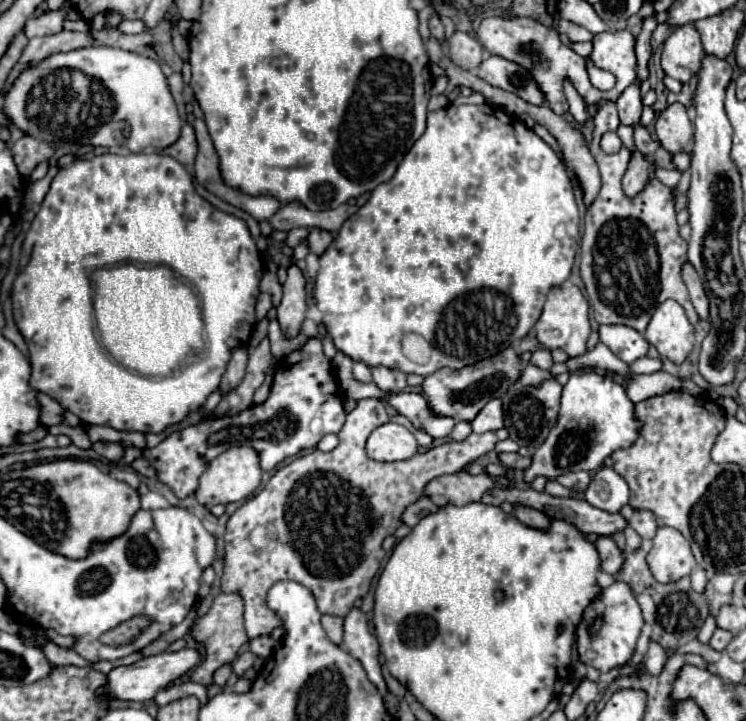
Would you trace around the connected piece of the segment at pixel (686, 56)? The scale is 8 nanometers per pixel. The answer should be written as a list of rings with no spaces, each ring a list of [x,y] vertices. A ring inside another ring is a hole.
[[[692,23],[676,27],[670,37],[664,41],[662,49],[662,69],[666,75],[686,83],[700,69],[704,57],[700,33]]]

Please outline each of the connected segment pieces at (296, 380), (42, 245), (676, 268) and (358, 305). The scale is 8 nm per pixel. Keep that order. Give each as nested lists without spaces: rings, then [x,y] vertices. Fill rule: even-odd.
[[[310,339],[300,351],[294,351],[276,369],[274,381],[290,385],[290,397],[268,397],[266,403],[244,409],[232,417],[214,417],[198,425],[172,433],[154,449],[144,449],[144,457],[156,469],[162,483],[166,483],[176,497],[184,499],[196,491],[200,475],[208,463],[236,445],[248,445],[260,455],[262,471],[272,471],[276,465],[300,451],[316,449],[326,433],[338,433],[344,425],[346,413],[342,409],[342,391],[336,383],[332,363],[322,351],[318,339]]]
[[[106,153],[90,161],[76,161],[68,169],[58,171],[28,232],[34,232],[34,249],[26,269],[14,281],[12,309],[14,321],[30,351],[30,387],[58,401],[64,409],[80,417],[82,423],[108,425],[118,431],[162,433],[168,425],[180,423],[192,411],[198,411],[208,395],[218,389],[232,349],[250,339],[256,323],[254,305],[260,293],[258,283],[264,263],[246,223],[234,215],[218,211],[202,199],[196,193],[188,171],[172,157],[160,153],[136,153],[126,157]],[[126,261],[166,265],[176,277],[190,281],[202,305],[204,333],[208,337],[204,359],[186,365],[170,377],[142,377],[118,365],[102,349],[94,337],[90,273]]]
[[[602,103],[592,121],[594,139],[590,151],[600,167],[602,189],[586,211],[580,245],[580,277],[586,285],[594,319],[600,325],[628,325],[644,333],[656,307],[666,299],[674,299],[684,307],[690,323],[698,325],[700,319],[686,293],[686,283],[682,281],[682,267],[688,261],[688,245],[678,233],[674,195],[670,187],[666,187],[658,177],[652,177],[638,195],[626,197],[622,189],[622,177],[630,161],[630,149],[622,145],[618,153],[608,155],[600,147],[602,135],[616,131],[620,125],[616,103]]]
[[[452,103],[444,109],[428,113],[428,127],[424,135],[406,153],[406,157],[396,169],[396,175],[388,183],[382,183],[372,191],[368,203],[342,225],[338,237],[324,251],[324,255],[320,257],[320,271],[314,287],[316,307],[324,313],[322,323],[326,325],[328,337],[334,341],[334,347],[342,351],[346,357],[350,357],[352,361],[362,361],[372,369],[388,367],[388,369],[400,369],[404,373],[416,373],[422,377],[442,367],[462,369],[486,357],[492,357],[494,353],[500,353],[502,349],[516,345],[518,339],[526,337],[526,333],[532,329],[532,325],[538,321],[542,313],[542,305],[548,291],[554,285],[562,285],[572,271],[576,247],[578,247],[578,235],[580,235],[578,223],[580,217],[572,191],[572,181],[558,155],[552,151],[552,147],[548,147],[516,115],[510,115],[496,105],[486,103],[486,113],[484,113],[484,105]],[[410,331],[422,335],[426,341],[430,341],[430,345],[436,345],[432,349],[432,357],[428,365],[416,365],[402,355],[400,337]]]

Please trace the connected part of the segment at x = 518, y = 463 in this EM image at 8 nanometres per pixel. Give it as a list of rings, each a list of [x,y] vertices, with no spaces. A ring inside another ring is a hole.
[[[500,453],[500,463],[506,467],[506,469],[518,469],[518,471],[524,471],[528,465],[530,465],[530,457],[520,457],[518,453]]]

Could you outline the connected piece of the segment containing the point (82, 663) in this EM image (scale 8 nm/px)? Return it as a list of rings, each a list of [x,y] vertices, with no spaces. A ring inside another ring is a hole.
[[[48,641],[44,647],[40,647],[42,653],[48,657],[48,661],[52,665],[78,665],[78,667],[88,667],[90,663],[86,659],[82,659],[76,651],[72,649],[64,649],[64,647],[58,647],[56,643]]]

